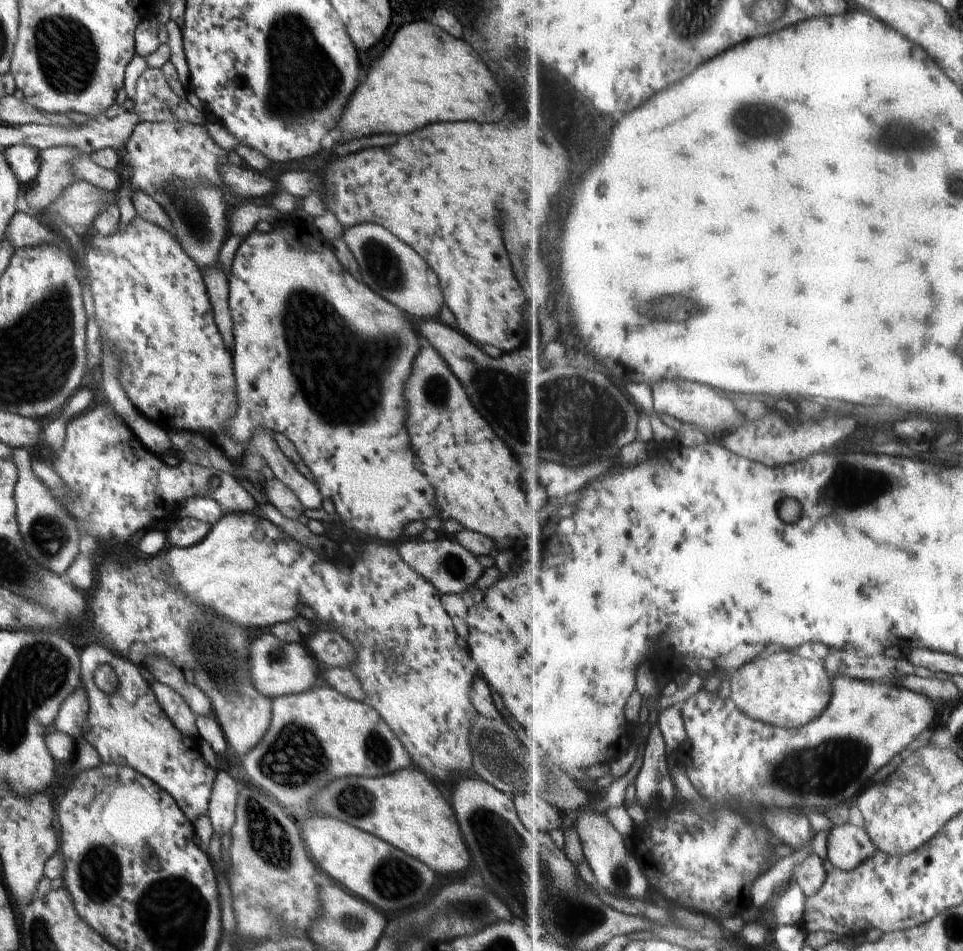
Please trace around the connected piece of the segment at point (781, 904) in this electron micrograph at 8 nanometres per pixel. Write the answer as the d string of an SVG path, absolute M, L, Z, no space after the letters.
M794 881L786 892L782 893L773 908L774 922L779 925L802 926L806 916L806 891L798 881Z

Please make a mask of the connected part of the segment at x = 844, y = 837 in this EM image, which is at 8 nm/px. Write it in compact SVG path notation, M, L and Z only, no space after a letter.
M846 823L836 825L828 840L828 858L835 868L856 870L879 853L866 827Z

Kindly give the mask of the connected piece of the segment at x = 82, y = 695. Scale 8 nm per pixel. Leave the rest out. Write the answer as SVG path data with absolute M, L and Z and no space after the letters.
M83 684L76 688L76 692L71 694L60 706L54 726L56 730L72 736L73 739L83 734L83 726L89 712L89 702L87 692Z

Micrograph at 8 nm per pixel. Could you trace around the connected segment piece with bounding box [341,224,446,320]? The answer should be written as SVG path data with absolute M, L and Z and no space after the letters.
M356 224L352 228L345 229L341 238L350 248L350 252L358 263L361 280L371 291L379 294L384 300L394 304L400 310L418 316L422 320L439 319L442 307L446 305L442 290L440 290L440 280L415 250L377 224Z

